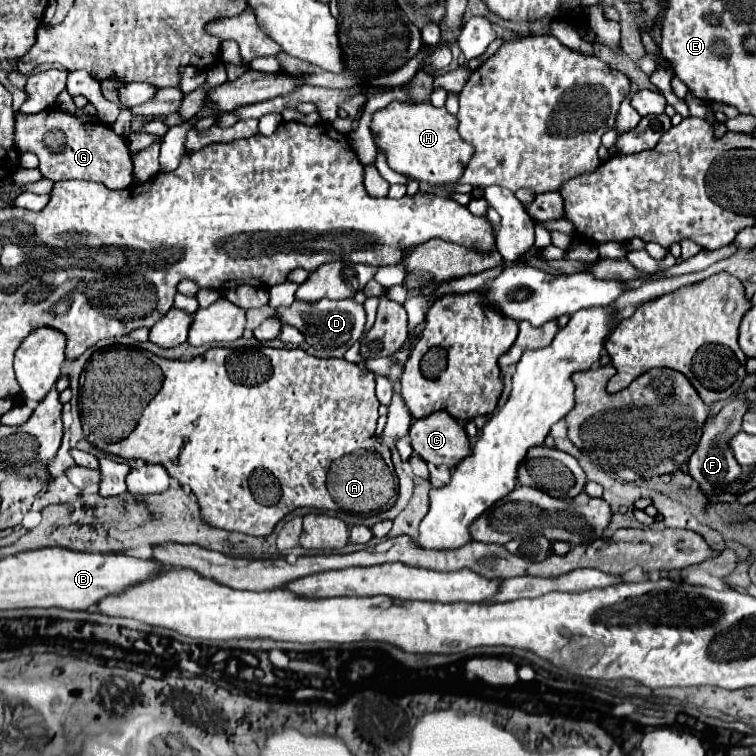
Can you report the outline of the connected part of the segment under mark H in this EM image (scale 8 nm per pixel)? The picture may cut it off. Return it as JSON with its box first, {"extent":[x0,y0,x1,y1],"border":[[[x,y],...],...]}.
{"extent":[371,102,473,188],"border":[[[391,102],[373,114],[371,130],[379,136],[377,146],[387,154],[389,166],[429,188],[457,184],[473,156],[473,146],[457,134],[457,118],[431,102]]]}

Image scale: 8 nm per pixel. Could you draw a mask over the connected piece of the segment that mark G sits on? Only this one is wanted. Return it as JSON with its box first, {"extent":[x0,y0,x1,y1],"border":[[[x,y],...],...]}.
{"extent":[13,108,133,188],"border":[[[49,108],[37,114],[15,114],[13,146],[23,152],[33,152],[39,158],[39,168],[43,178],[53,182],[59,180],[89,180],[101,182],[107,188],[127,188],[133,182],[133,164],[127,140],[115,134],[109,126],[97,118],[81,120],[75,114],[63,112],[59,108]]]}

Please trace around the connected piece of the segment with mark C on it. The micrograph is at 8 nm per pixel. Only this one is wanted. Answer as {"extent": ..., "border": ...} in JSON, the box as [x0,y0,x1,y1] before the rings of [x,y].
{"extent":[409,412,471,466],"border":[[[433,412],[415,420],[409,428],[409,438],[413,450],[435,466],[455,466],[471,452],[463,426],[447,412]]]}

